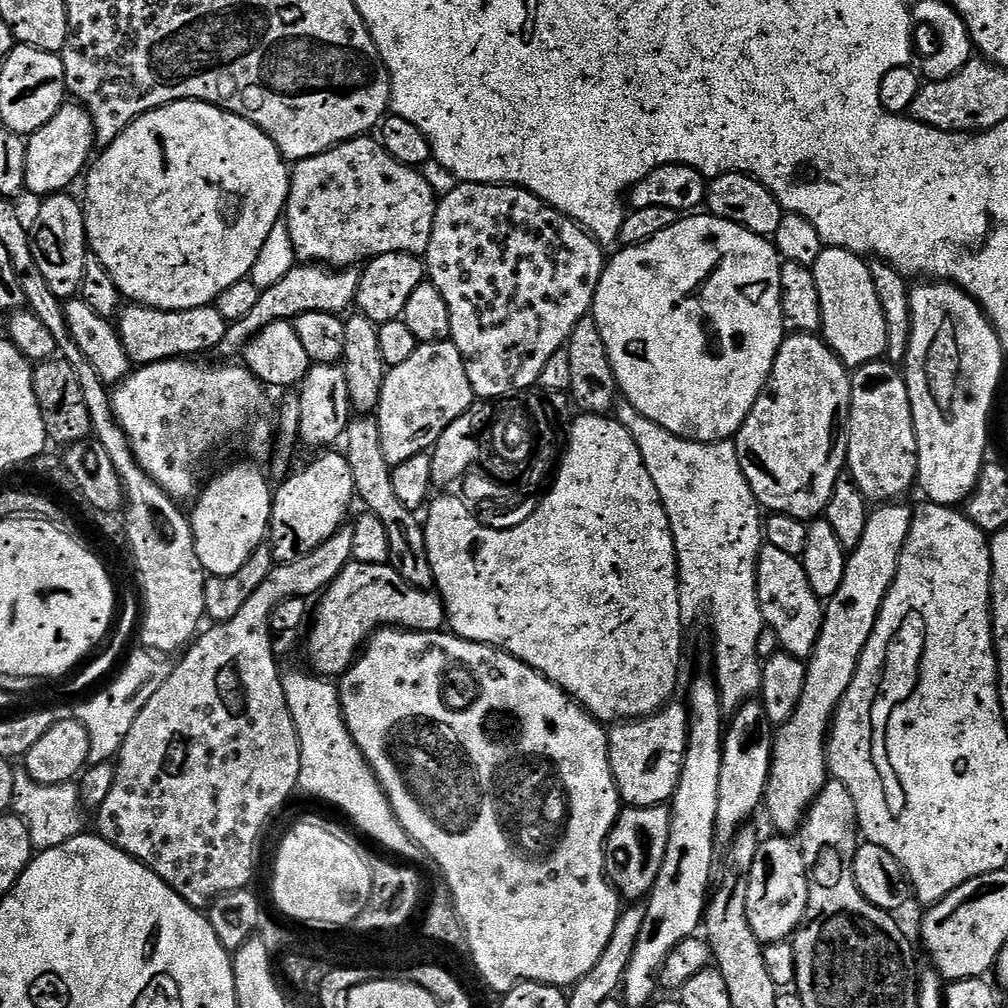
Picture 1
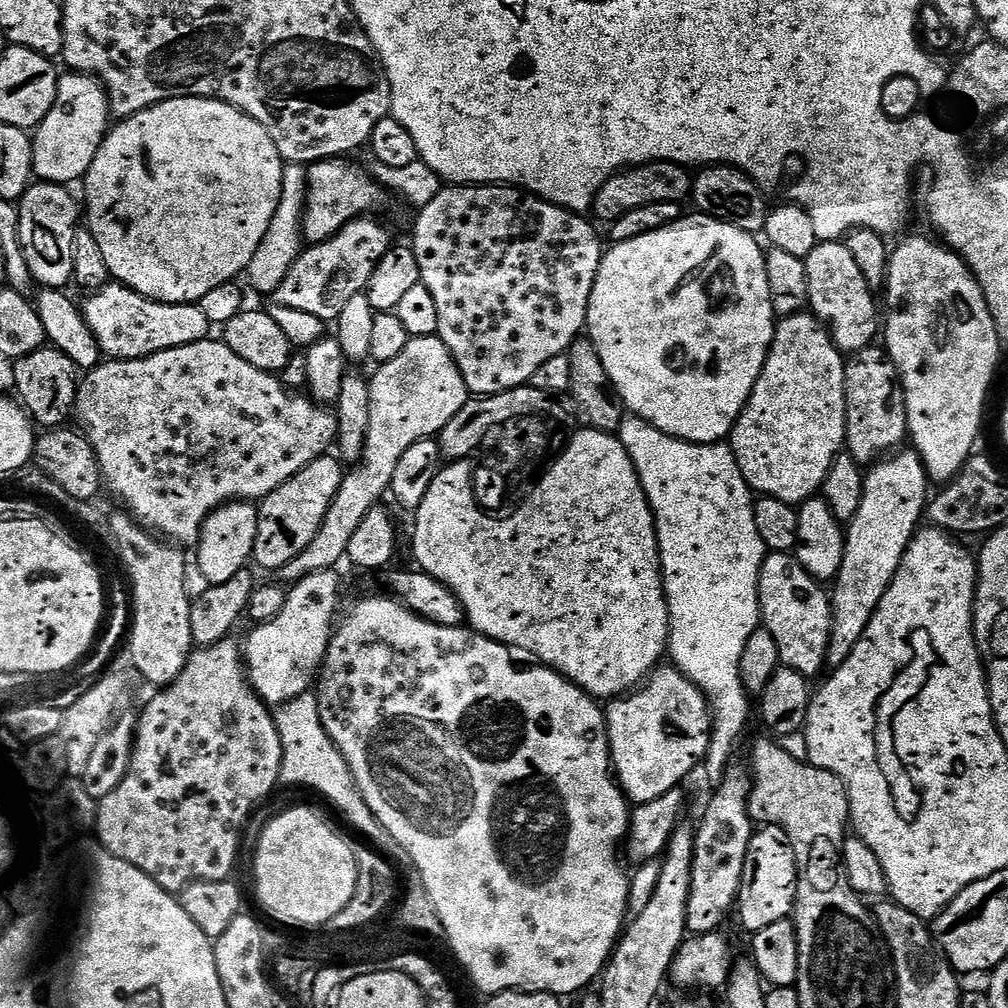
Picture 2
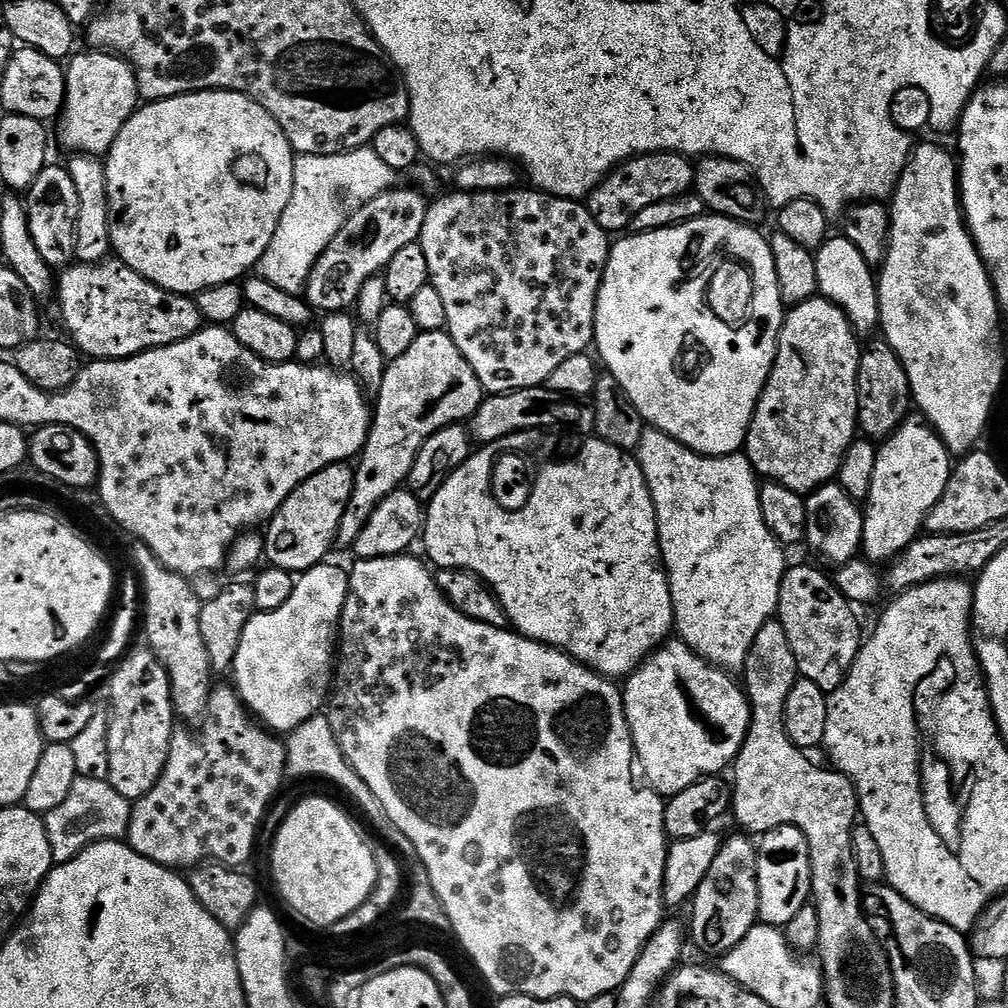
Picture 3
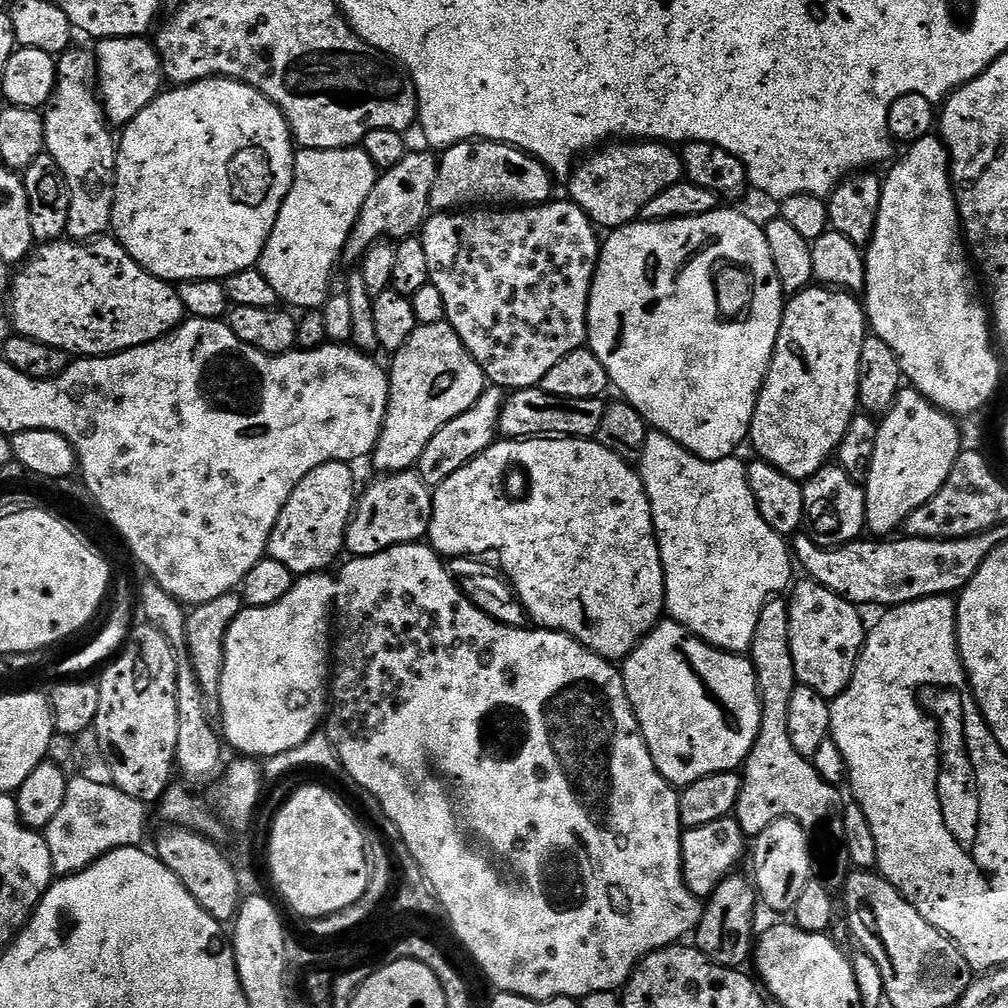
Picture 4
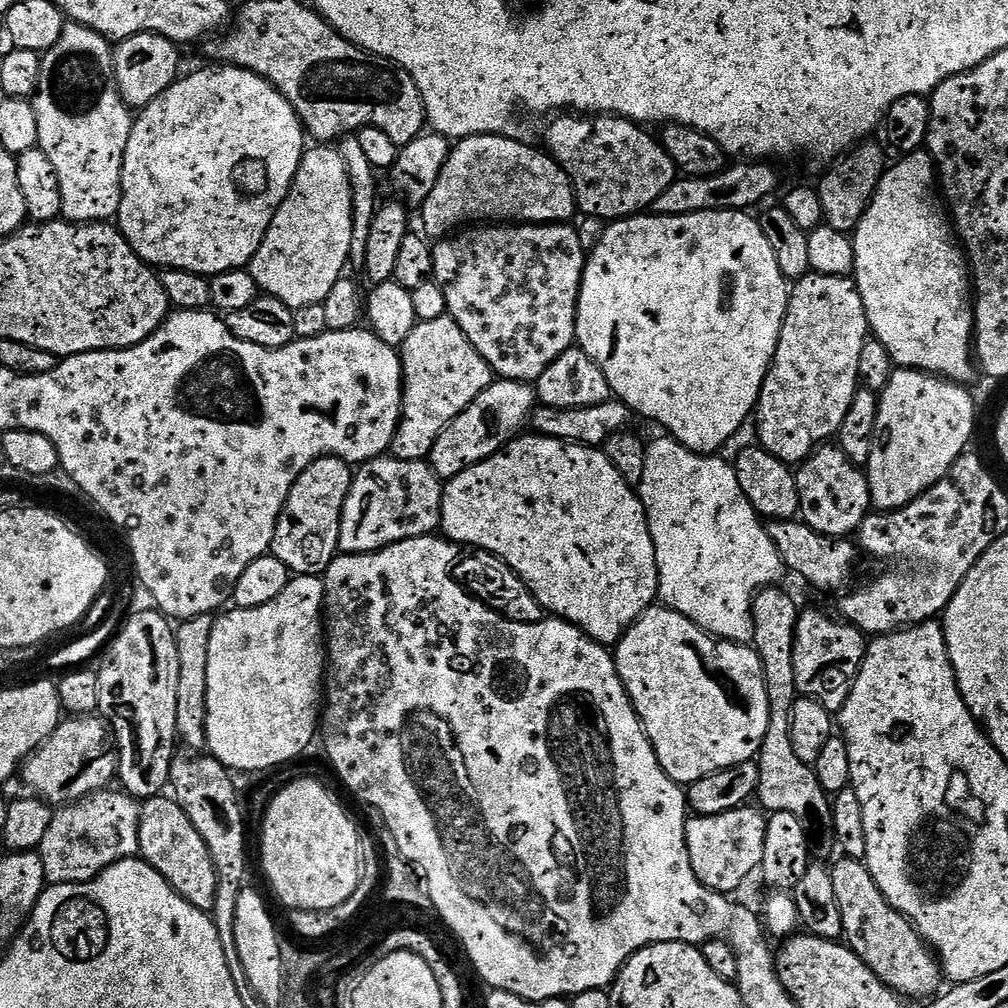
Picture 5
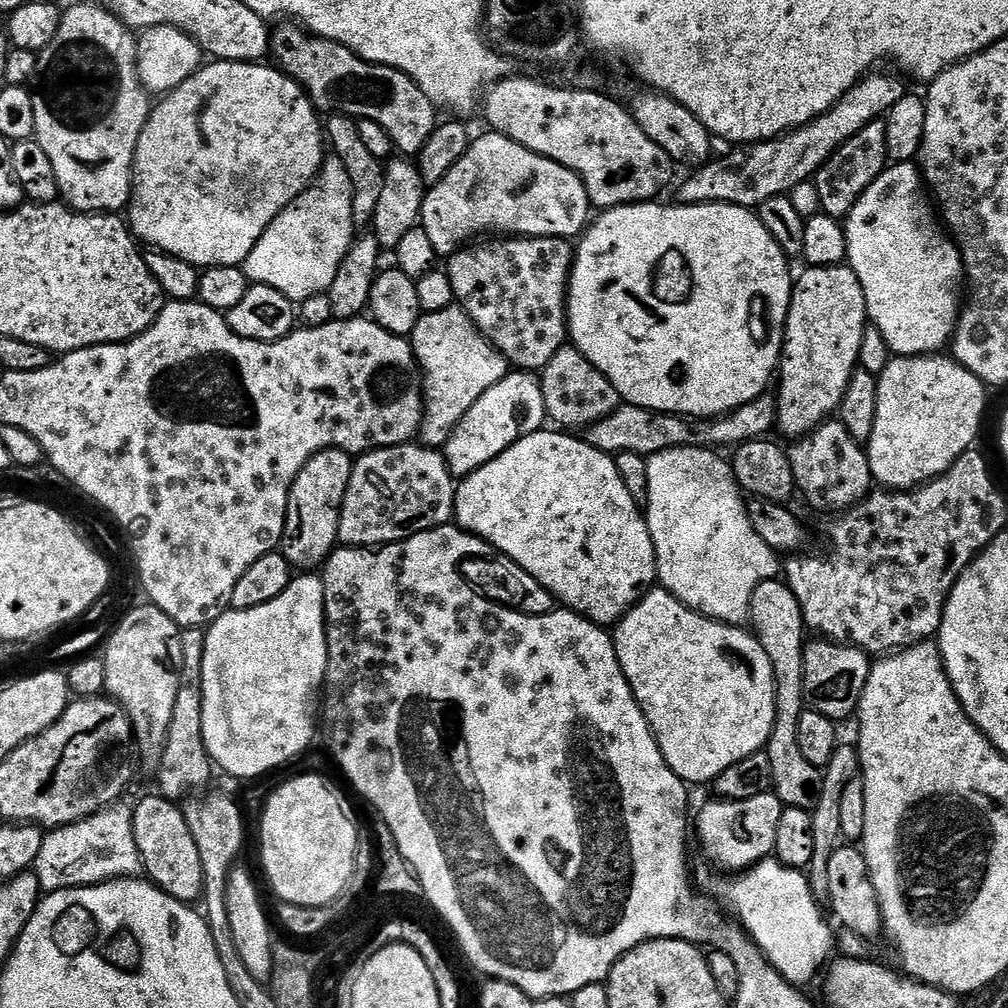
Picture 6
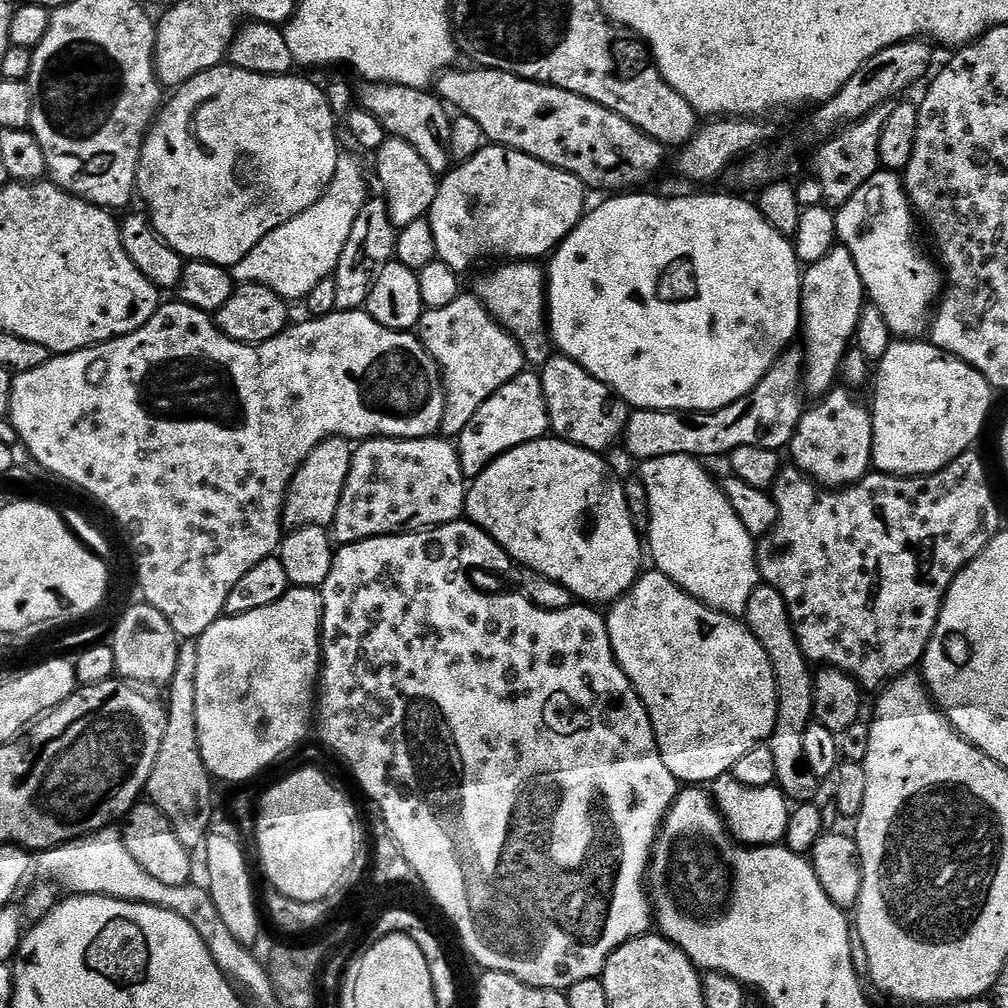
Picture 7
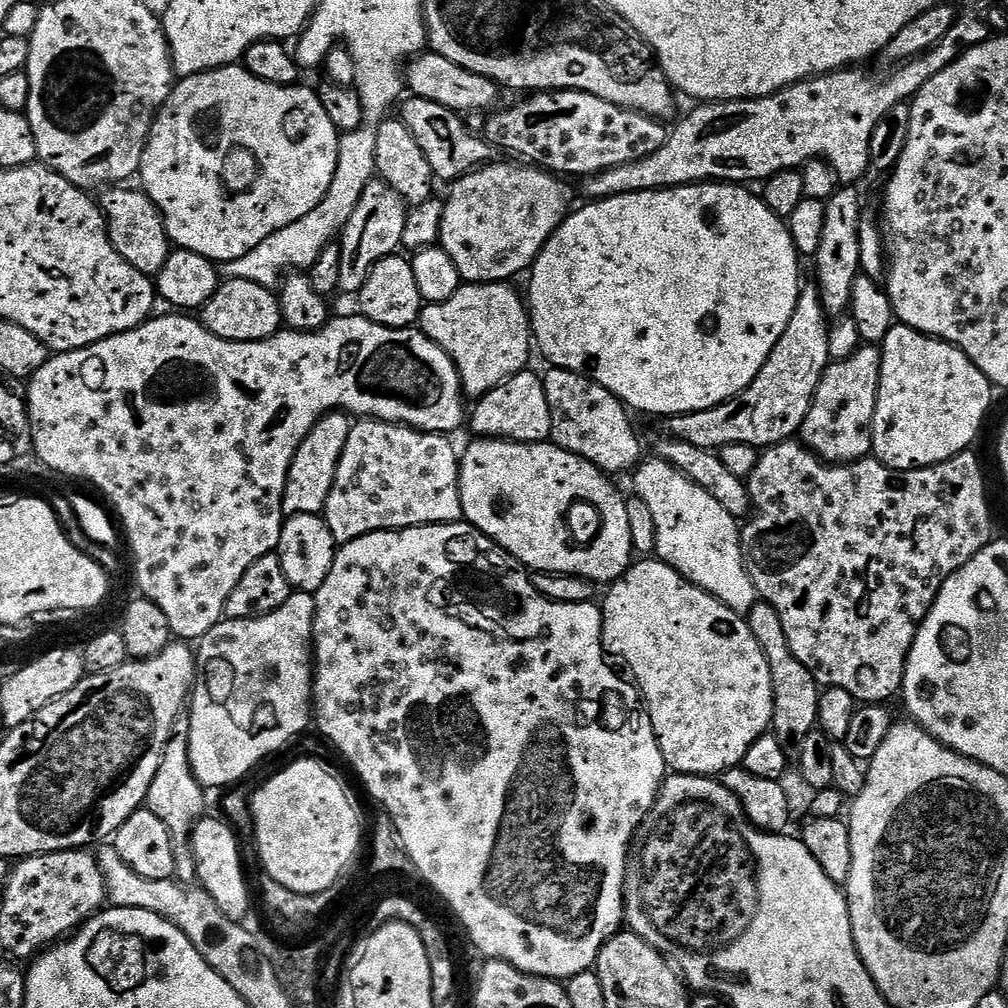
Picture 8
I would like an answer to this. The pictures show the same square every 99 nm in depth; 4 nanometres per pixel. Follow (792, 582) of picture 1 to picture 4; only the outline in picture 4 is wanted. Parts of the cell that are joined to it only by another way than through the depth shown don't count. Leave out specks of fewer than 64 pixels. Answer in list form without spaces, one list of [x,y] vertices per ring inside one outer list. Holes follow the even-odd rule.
[[[797,579],[791,592],[792,596],[787,597],[787,602],[790,624],[790,654],[794,658],[796,679],[803,687],[822,694],[825,700],[831,702],[836,699],[838,694],[842,694],[842,690],[846,690],[846,686],[856,669],[856,664],[860,660],[860,651],[864,649],[866,623],[864,624],[863,618],[860,617],[861,609],[857,605],[851,604],[846,598],[826,590],[826,586],[822,586],[816,580]]]

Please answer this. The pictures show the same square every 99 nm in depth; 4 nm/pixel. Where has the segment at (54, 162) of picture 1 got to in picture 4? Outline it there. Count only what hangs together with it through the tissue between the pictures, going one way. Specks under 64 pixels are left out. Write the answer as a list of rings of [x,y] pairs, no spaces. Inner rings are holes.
[[[127,36],[99,41],[95,47],[96,78],[104,114],[109,125],[129,124],[162,91],[160,56],[156,52],[156,45],[142,36]]]

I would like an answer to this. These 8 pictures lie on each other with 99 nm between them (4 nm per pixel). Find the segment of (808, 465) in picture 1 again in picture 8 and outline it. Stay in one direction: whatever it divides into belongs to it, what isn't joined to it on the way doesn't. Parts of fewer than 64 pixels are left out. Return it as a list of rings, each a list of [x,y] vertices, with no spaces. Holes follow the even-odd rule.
[[[852,186],[841,187],[833,193],[832,199],[826,204],[828,227],[824,229],[824,241],[816,251],[816,278],[820,289],[820,297],[824,310],[829,317],[840,318],[849,311],[852,303],[852,291],[857,276],[861,275],[860,267],[860,196]]]

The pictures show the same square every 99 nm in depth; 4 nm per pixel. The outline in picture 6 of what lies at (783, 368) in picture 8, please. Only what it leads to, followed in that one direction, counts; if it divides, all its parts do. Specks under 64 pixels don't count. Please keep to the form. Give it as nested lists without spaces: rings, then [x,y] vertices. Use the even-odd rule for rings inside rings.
[[[765,394],[759,396],[754,402],[750,402],[741,408],[735,408],[733,412],[727,412],[724,416],[715,418],[692,418],[676,416],[673,412],[655,412],[642,406],[621,403],[620,407],[611,412],[610,415],[602,417],[598,422],[594,422],[592,427],[587,429],[586,439],[590,446],[594,446],[600,452],[615,454],[618,452],[629,452],[642,457],[653,456],[662,450],[671,448],[711,448],[713,450],[731,449],[739,446],[748,440],[759,440],[769,435],[768,431],[776,428],[776,398],[775,395]]]

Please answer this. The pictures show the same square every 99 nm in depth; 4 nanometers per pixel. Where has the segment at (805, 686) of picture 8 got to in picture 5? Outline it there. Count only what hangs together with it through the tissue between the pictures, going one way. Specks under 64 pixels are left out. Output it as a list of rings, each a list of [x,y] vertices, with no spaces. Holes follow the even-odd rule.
[[[769,586],[761,588],[752,598],[752,617],[754,618],[754,638],[752,644],[760,656],[766,678],[766,690],[770,698],[770,722],[766,730],[766,738],[760,747],[758,763],[760,778],[756,787],[756,796],[761,809],[773,812],[789,812],[805,825],[831,825],[832,800],[825,792],[816,773],[798,754],[794,754],[794,746],[790,738],[788,719],[792,713],[794,702],[798,699],[794,682],[794,642],[796,641],[796,619],[801,609],[796,608],[792,596],[783,592],[783,587]]]

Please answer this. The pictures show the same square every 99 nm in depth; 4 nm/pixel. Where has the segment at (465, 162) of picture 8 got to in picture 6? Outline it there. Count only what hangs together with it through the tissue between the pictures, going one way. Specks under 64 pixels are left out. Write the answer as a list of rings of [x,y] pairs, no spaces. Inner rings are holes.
[[[284,22],[280,29],[271,33],[272,46],[270,56],[275,67],[292,80],[297,80],[303,86],[309,100],[316,105],[317,109],[324,114],[340,114],[355,118],[357,121],[373,120],[390,134],[392,143],[397,153],[408,158],[419,157],[430,134],[434,134],[438,123],[438,109],[435,104],[422,94],[422,90],[402,70],[382,66],[381,64],[371,64],[366,62],[358,54],[354,54],[346,46],[342,46],[333,40],[327,40],[321,36],[313,36],[311,32],[292,22]]]

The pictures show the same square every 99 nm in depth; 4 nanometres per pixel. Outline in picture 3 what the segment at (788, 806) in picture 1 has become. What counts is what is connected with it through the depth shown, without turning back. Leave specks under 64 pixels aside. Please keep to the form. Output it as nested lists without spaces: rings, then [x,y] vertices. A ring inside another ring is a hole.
[[[920,418],[912,419],[905,419],[904,423],[879,445],[878,462],[874,462],[874,482],[870,482],[870,494],[862,508],[864,513],[862,552],[873,562],[895,560],[902,550],[906,550],[906,546],[910,546],[917,536],[921,535],[928,519],[928,512],[934,510],[938,498],[942,498],[946,482],[954,467],[953,457],[931,424]]]

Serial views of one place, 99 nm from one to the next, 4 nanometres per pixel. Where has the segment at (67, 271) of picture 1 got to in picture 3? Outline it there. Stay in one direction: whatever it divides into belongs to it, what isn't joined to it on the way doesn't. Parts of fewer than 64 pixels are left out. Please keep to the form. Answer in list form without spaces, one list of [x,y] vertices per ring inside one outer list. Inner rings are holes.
[[[55,162],[49,163],[38,174],[32,187],[26,192],[26,207],[30,222],[30,238],[34,238],[34,246],[38,246],[38,254],[46,258],[46,262],[54,269],[60,270],[76,260],[76,223],[78,222],[78,189],[74,187],[74,178],[70,178],[67,167],[60,168]]]

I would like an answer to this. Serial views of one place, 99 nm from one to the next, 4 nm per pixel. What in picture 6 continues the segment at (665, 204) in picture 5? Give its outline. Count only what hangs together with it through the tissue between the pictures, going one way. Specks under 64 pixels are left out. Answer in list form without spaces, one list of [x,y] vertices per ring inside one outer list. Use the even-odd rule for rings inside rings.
[[[872,70],[861,76],[859,82],[833,108],[826,110],[821,116],[811,120],[809,124],[804,124],[801,128],[793,128],[792,131],[785,132],[782,136],[776,136],[773,140],[760,140],[756,144],[733,147],[728,150],[732,152],[726,153],[725,156],[718,157],[719,155],[717,155],[715,158],[709,159],[707,164],[701,164],[695,170],[689,171],[692,173],[680,185],[678,185],[679,183],[675,185],[675,188],[677,187],[676,196],[674,196],[675,203],[733,204],[756,210],[759,209],[762,202],[775,196],[787,196],[794,190],[794,186],[812,180],[820,171],[820,167],[840,147],[846,142],[850,142],[850,138],[854,138],[854,134],[861,132],[872,121],[887,117],[894,102],[898,102],[906,95],[906,88],[898,77],[891,76],[888,72],[876,71],[880,70]]]

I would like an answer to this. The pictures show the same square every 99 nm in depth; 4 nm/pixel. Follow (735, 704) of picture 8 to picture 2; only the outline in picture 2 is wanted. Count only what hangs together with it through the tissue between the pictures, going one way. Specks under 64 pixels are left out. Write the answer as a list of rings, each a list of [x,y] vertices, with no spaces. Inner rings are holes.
[[[657,667],[647,683],[631,694],[613,699],[606,708],[609,735],[613,742],[614,771],[625,796],[636,806],[654,802],[654,798],[662,798],[662,794],[680,788],[683,780],[703,765],[712,744],[714,717],[704,691],[679,668],[664,667]]]

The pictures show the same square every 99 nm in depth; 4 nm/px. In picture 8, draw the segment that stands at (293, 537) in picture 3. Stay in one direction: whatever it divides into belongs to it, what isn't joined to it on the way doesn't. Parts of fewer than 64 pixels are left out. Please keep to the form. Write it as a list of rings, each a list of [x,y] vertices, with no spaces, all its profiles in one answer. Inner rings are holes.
[[[330,412],[316,423],[314,430],[306,434],[302,446],[298,446],[298,454],[294,454],[294,462],[286,478],[284,491],[284,515],[314,515],[323,513],[326,498],[330,498],[330,490],[334,486],[334,474],[338,474],[338,462],[342,458],[342,450],[346,450],[346,438],[350,438],[353,421],[345,413]]]

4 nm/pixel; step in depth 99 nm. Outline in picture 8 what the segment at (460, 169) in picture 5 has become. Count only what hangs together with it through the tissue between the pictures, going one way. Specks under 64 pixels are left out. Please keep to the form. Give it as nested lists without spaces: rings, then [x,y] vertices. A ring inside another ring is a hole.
[[[489,162],[467,172],[449,187],[452,189],[444,200],[439,247],[450,254],[454,266],[458,266],[461,281],[470,284],[499,284],[511,281],[511,276],[516,276],[519,272],[527,273],[536,263],[548,239],[557,232],[564,217],[570,212],[568,196],[553,173],[524,162],[496,163]]]

